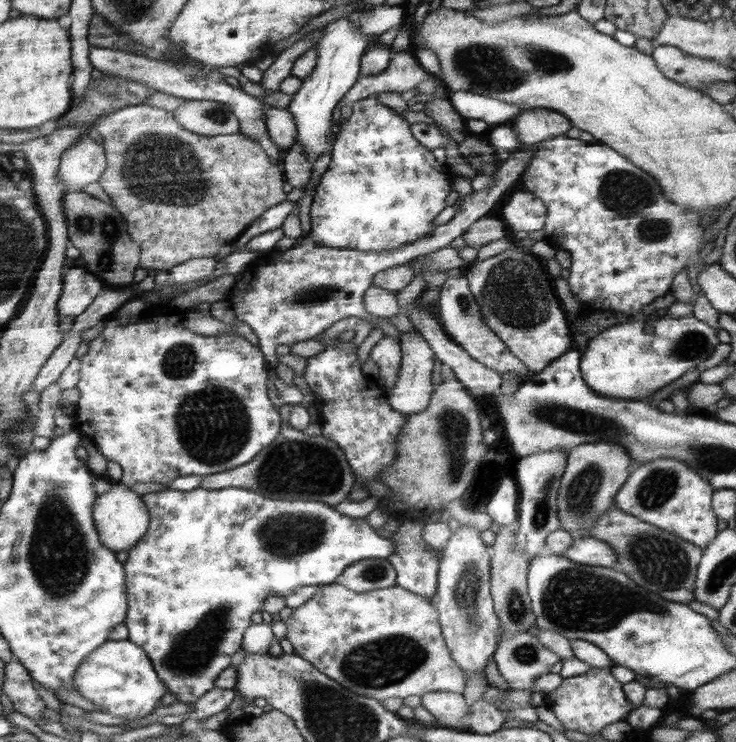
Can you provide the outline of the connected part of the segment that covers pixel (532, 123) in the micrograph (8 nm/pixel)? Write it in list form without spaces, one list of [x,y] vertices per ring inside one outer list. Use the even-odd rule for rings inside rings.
[[[545,108],[524,109],[516,116],[514,126],[517,137],[524,145],[534,145],[565,135],[572,128],[566,115]]]

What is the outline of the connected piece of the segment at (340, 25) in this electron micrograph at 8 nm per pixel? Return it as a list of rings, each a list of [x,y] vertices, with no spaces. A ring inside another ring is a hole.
[[[354,15],[341,17],[324,28],[322,41],[315,46],[317,68],[303,79],[301,87],[288,107],[294,117],[298,136],[297,142],[303,146],[307,161],[316,162],[332,146],[327,144],[332,125],[332,111],[361,77],[361,58],[365,54],[370,39],[362,37],[355,26]]]

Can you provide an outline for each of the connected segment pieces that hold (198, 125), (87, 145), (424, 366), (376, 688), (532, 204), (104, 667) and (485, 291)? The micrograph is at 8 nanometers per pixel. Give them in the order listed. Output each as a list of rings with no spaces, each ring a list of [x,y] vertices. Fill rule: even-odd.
[[[209,100],[186,101],[177,106],[173,117],[186,130],[210,137],[236,134],[241,128],[237,115],[230,106]]]
[[[90,135],[80,137],[62,153],[58,181],[66,192],[99,183],[106,168],[104,145]]]
[[[418,332],[401,333],[399,336],[401,343],[401,369],[396,380],[396,387],[390,390],[389,403],[396,412],[406,414],[406,416],[420,413],[428,407],[434,387],[431,382],[432,368],[434,368],[435,352],[427,343],[427,340]]]
[[[336,582],[329,585],[321,585],[319,591],[302,606],[293,609],[292,616],[285,622],[287,626],[286,638],[290,640],[294,647],[294,652],[302,658],[309,660],[314,667],[317,667],[322,674],[329,675],[329,678],[341,683],[343,687],[354,691],[356,694],[364,695],[366,698],[374,698],[382,702],[388,698],[402,698],[410,696],[422,697],[432,692],[452,692],[464,694],[466,692],[466,674],[464,669],[454,662],[453,654],[445,642],[444,632],[441,630],[440,610],[434,603],[434,600],[426,598],[424,595],[416,594],[414,591],[406,590],[397,584],[388,588],[371,590],[358,593],[342,586]]]
[[[526,190],[514,191],[510,201],[503,206],[500,218],[514,233],[542,230],[546,222],[545,204]]]
[[[109,639],[94,650],[79,666],[73,688],[88,700],[94,702],[102,712],[136,720],[158,706],[160,696],[166,694],[166,685],[158,678],[152,659],[137,643]]]
[[[510,247],[494,256],[478,258],[465,271],[474,300],[490,330],[532,374],[542,372],[572,348],[570,328],[542,264],[524,250]]]

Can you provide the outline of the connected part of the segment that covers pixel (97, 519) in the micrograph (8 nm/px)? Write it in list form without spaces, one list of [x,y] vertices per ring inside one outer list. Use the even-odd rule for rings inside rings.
[[[115,482],[110,491],[98,498],[95,502],[93,517],[101,542],[110,550],[129,551],[133,546],[138,545],[143,536],[149,532],[150,515],[144,499],[120,482]]]

